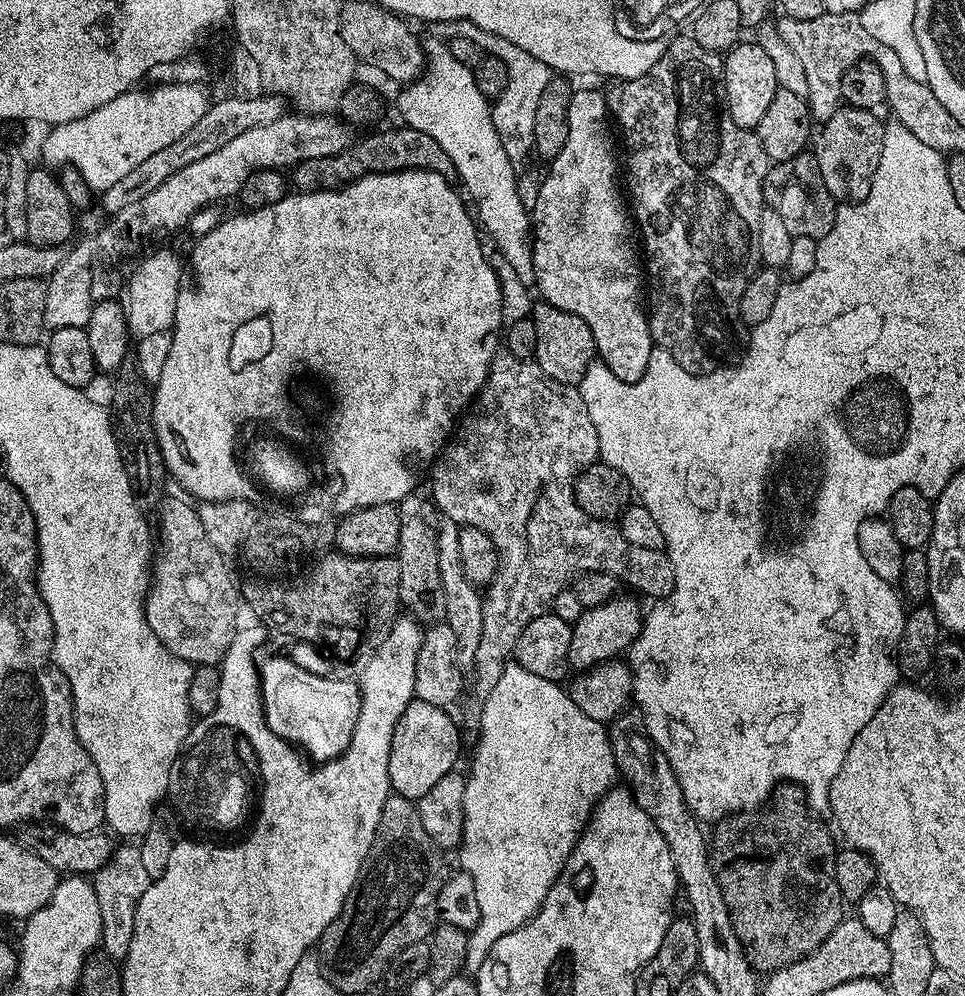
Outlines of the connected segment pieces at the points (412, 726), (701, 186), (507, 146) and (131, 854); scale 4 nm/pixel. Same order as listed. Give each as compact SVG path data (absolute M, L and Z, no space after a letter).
M415 698L410 702L410 706L406 706L406 710L402 710L402 718L398 718L398 726L394 726L394 738L390 742L388 773L395 795L418 802L446 773L457 767L460 732L448 715L445 709L430 706L430 702Z
M680 34L675 40L670 42L670 46L662 54L662 58L658 58L658 62L654 62L654 66L650 66L650 70L646 74L642 74L638 78L630 78L629 80L613 79L609 88L606 88L606 99L608 101L608 111L611 119L620 127L620 132L624 135L624 144L628 147L628 192L630 197L630 208L634 213L634 224L638 229L639 239L642 241L642 248L648 251L648 260L646 256L646 311L648 313L648 329L652 332L652 339L659 347L665 348L678 363L688 372L697 374L711 374L717 368L727 365L729 362L735 361L741 355L742 349L746 344L746 326L740 317L740 303L742 302L742 290L746 290L746 286L750 282L750 278L761 267L760 251L758 250L758 218L762 214L762 210L766 207L766 197L764 194L764 180L768 176L770 161L766 150L762 150L762 142L756 137L755 131L738 126L728 113L728 105L724 102L724 97L721 92L721 85L724 82L724 62L717 53L706 50L702 46L698 46L698 42L693 40L691 35Z
M447 20L444 23L434 23L430 26L430 31L438 40L449 40L452 38L468 39L476 42L483 53L499 58L506 65L507 82L499 98L493 101L491 112L494 128L499 135L502 148L508 156L508 160L516 167L521 167L521 163L528 154L535 149L534 144L534 123L535 111L538 110L539 99L546 90L553 72L538 58L526 54L518 46L514 46L508 39L498 38L497 35L483 31L477 24L469 20Z
M132 842L115 849L111 858L91 877L94 894L98 894L98 910L102 910L103 951L117 962L123 961L130 950L130 938L134 938L134 914L138 910L138 902L142 894L146 894L150 877L142 867L142 854L139 847Z

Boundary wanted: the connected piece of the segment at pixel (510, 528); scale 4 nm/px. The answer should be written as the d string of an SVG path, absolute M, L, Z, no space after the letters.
M507 350L497 351L495 358L492 359L486 382L480 387L480 392L470 407L463 413L462 419L457 423L450 439L441 448L440 455L436 457L436 462L430 469L430 477L432 476L430 499L432 503L447 519L453 520L461 526L474 526L487 534L494 542L500 559L500 568L496 571L496 576L488 584L482 596L484 602L482 606L482 642L478 642L478 654L474 669L477 697L486 697L490 694L490 690L494 690L494 682L498 682L498 678L504 672L505 664L509 663L510 657L515 653L518 634L522 634L522 630L530 622L534 622L534 618L549 611L556 595L564 588L569 587L579 573L605 572L616 577L617 581L624 583L625 580L630 587L637 588L641 592L641 594L639 593L641 597L663 598L674 590L674 566L670 562L667 551L646 550L643 546L634 546L630 542L626 542L626 538L622 538L619 527L602 520L595 520L576 505L576 478L591 464L597 463L599 455L598 430L594 430L594 422L590 422L590 414L582 402L579 387L554 382L554 378L547 376L537 366L535 359L523 360L514 358L514 354L510 354Z

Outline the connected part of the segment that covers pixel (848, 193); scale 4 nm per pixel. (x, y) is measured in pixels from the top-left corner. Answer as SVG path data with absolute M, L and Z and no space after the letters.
M840 106L829 120L824 121L815 137L816 165L826 190L837 202L859 202L870 194L872 175L878 166L878 158L882 158L885 127L876 115L867 108Z

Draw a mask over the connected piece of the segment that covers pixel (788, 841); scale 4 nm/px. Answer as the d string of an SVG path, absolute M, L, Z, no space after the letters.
M792 775L775 776L770 786L764 788L769 798L776 796L773 808L764 806L755 813L748 828L753 836L744 836L741 840L732 840L720 848L720 856L728 860L731 856L752 856L749 860L732 860L724 869L719 869L720 886L728 892L736 892L736 904L729 910L732 920L744 920L744 937L740 945L744 947L744 955L749 964L760 974L771 974L777 969L794 964L804 956L818 950L826 938L845 919L846 901L840 895L836 885L834 866L838 855L838 847L834 840L833 829L824 832L824 828L809 816L805 799L812 793L812 788L804 784L804 780L792 780Z

